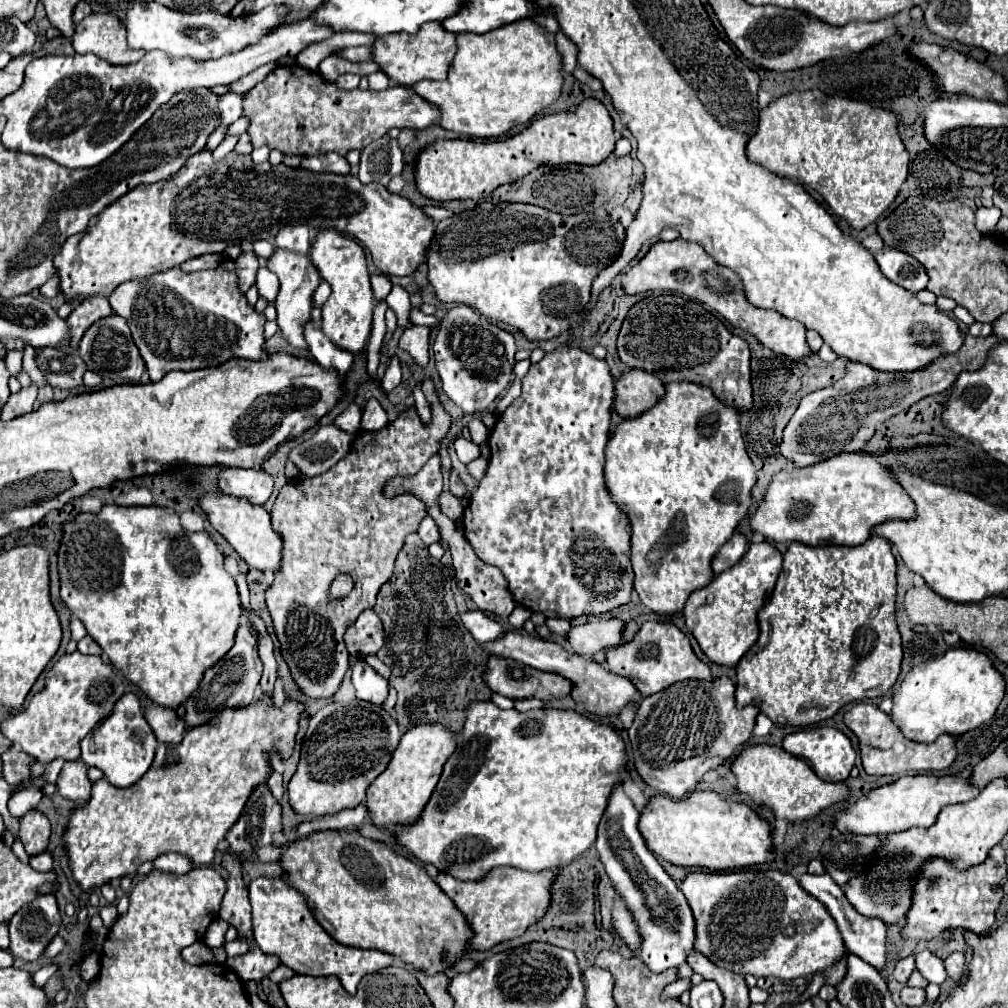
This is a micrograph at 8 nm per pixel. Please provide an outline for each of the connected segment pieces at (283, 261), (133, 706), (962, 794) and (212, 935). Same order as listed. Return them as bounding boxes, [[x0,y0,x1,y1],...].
[[266,249,320,349],[82,693,158,787],[832,775,980,835],[204,918,229,949]]

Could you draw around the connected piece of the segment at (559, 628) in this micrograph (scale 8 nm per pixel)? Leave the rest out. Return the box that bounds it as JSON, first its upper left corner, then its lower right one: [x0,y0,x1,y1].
[546,617,570,637]

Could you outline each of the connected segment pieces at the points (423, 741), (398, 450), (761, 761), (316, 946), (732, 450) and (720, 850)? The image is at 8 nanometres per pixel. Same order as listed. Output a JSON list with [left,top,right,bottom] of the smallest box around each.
[[366,723,456,827],[266,379,452,697],[732,745,848,823],[248,877,394,995],[604,381,756,615],[638,791,776,871]]

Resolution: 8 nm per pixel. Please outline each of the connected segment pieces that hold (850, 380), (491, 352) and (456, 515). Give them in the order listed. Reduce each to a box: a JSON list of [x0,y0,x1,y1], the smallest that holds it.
[[786,333,1002,459],[432,305,516,415],[440,491,464,521]]

